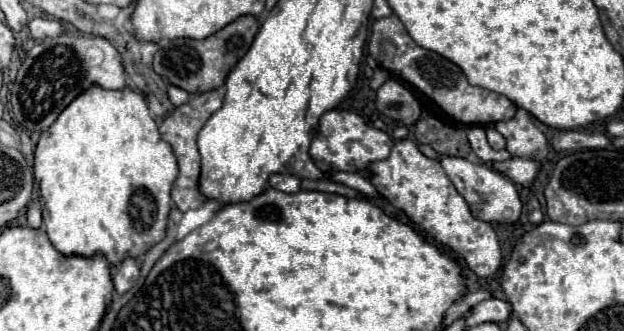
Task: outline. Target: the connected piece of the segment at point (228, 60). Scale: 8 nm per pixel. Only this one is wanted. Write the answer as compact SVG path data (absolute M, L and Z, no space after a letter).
M241 16L233 20L229 26L221 28L217 34L203 40L191 40L191 38L167 40L161 44L159 52L155 54L153 68L159 76L167 78L167 82L187 90L189 94L215 90L225 82L229 70L245 56L257 30L259 30L259 24L253 16Z

